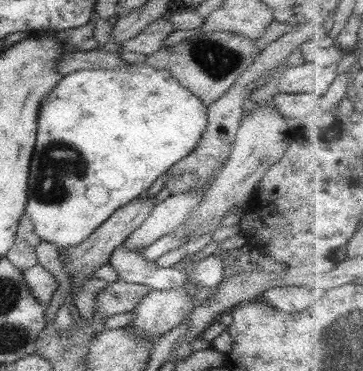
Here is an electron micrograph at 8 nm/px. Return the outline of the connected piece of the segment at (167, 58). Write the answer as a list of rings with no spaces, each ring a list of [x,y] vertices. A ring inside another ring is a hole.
[[[203,29],[198,31],[198,34],[184,38],[184,41],[178,43],[174,48],[167,48],[166,46],[160,48],[156,53],[150,55],[140,55],[140,53],[132,53],[132,51],[124,51],[119,54],[118,45],[112,46],[112,51],[116,52],[126,63],[146,63],[146,65],[152,65],[159,71],[169,71],[172,76],[184,86],[188,88],[190,92],[196,94],[196,97],[200,98],[200,101],[204,102],[206,106],[214,103],[214,100],[222,97],[236,80],[238,80],[246,71],[251,69],[254,63],[254,59],[261,53],[258,48],[256,48],[257,40],[252,39],[246,35],[242,34],[230,34],[229,31],[218,31],[218,30],[206,30]]]

